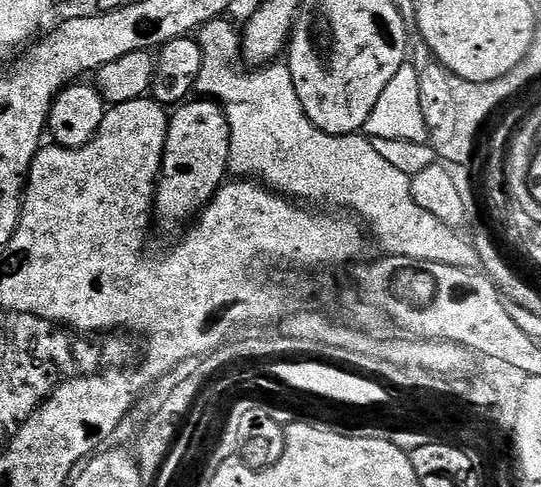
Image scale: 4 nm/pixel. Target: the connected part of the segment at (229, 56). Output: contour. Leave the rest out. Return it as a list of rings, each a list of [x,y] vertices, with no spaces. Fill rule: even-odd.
[[[227,19],[202,25],[197,31],[197,40],[203,48],[203,70],[197,79],[194,92],[200,98],[218,101],[225,111],[229,123],[227,167],[232,178],[258,179],[268,189],[288,199],[306,203],[311,207],[326,207],[331,211],[346,211],[354,215],[366,226],[369,233],[371,228],[371,233],[379,240],[384,254],[408,257],[414,261],[445,263],[449,267],[462,269],[475,269],[479,265],[479,252],[474,244],[470,240],[466,241],[460,230],[451,229],[417,205],[411,190],[412,177],[394,168],[388,160],[384,160],[373,147],[372,138],[359,133],[334,137],[321,131],[311,122],[309,115],[305,115],[305,107],[301,107],[301,99],[297,99],[293,75],[286,64],[272,63],[252,68],[250,71],[246,68],[238,69],[235,64],[240,64],[241,61],[241,33],[238,28],[234,29]]]

